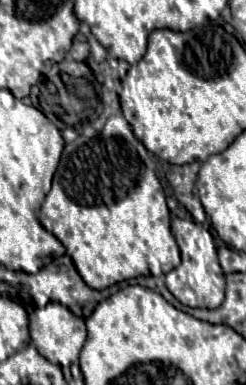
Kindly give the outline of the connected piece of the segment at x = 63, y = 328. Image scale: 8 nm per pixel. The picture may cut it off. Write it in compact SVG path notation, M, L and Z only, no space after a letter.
M56 302L46 304L44 308L36 308L36 306L27 306L29 317L29 332L36 350L50 362L60 364L60 366L70 366L72 362L78 360L80 350L84 346L86 340L86 324L82 318L70 314L70 310L66 310L66 306L58 306Z

